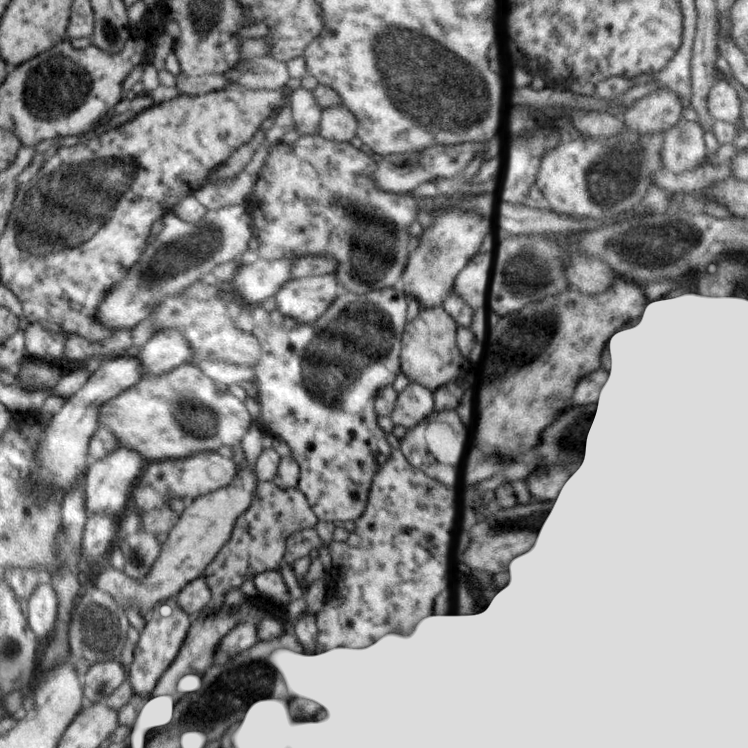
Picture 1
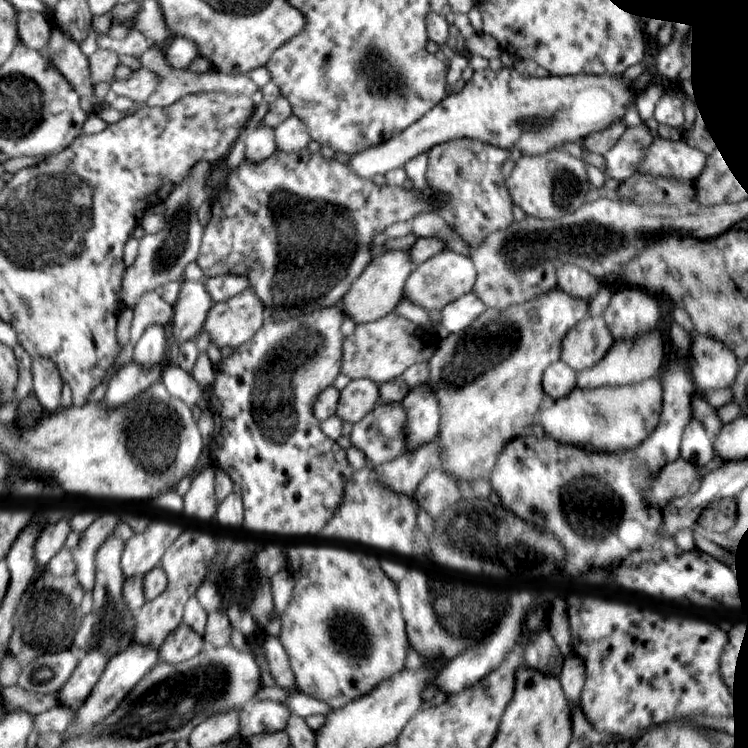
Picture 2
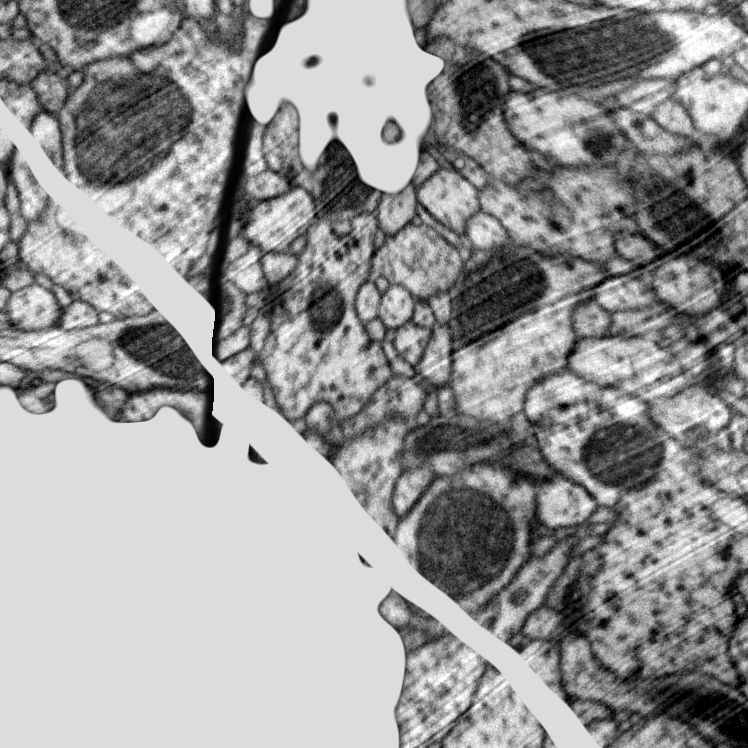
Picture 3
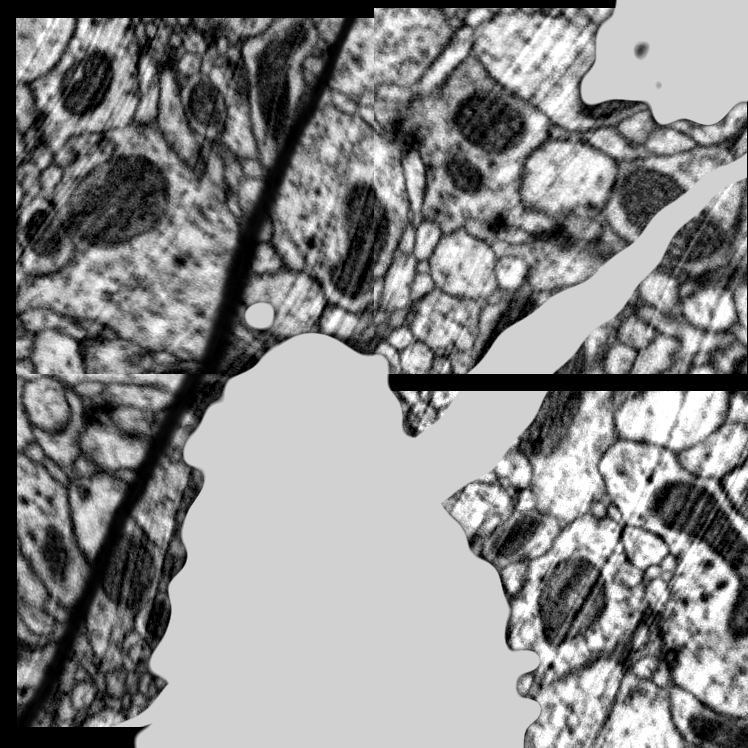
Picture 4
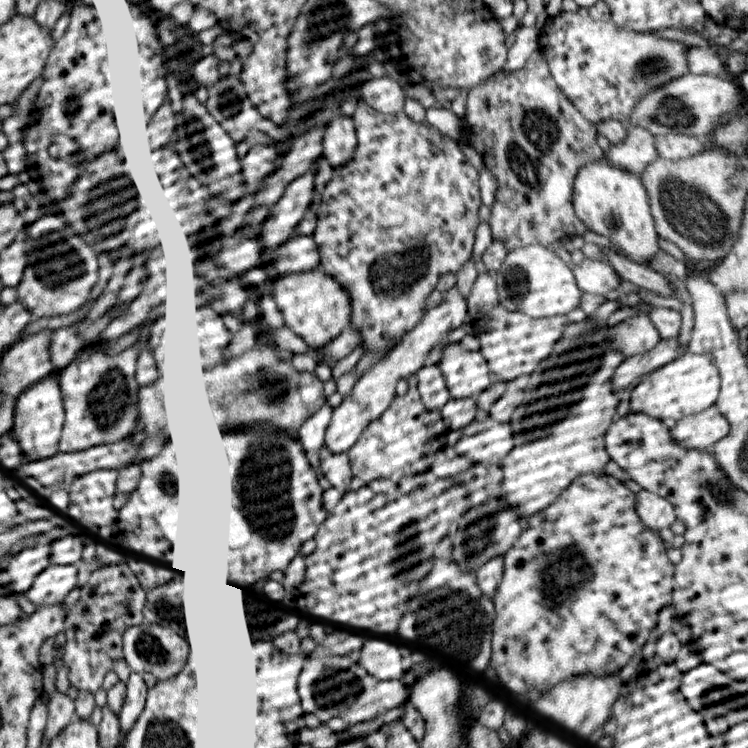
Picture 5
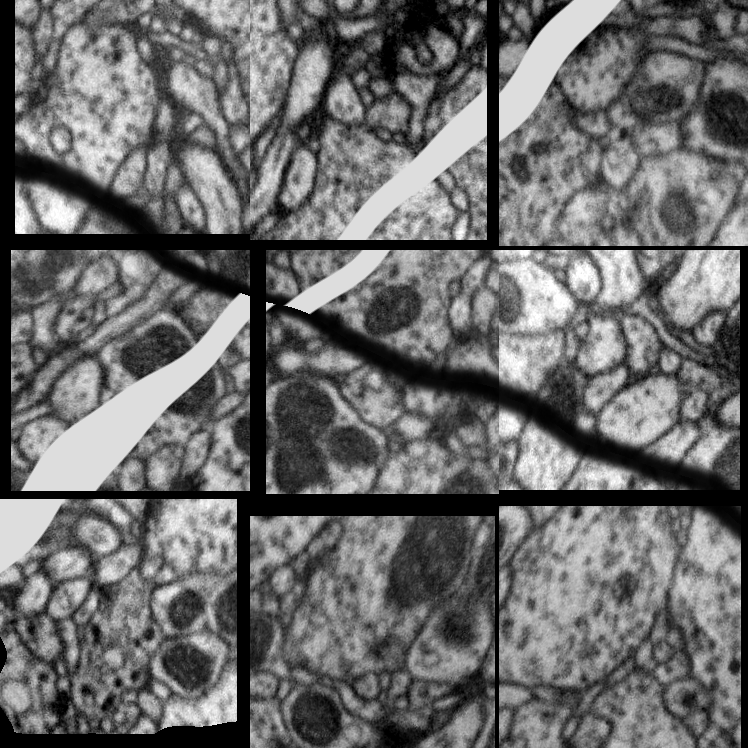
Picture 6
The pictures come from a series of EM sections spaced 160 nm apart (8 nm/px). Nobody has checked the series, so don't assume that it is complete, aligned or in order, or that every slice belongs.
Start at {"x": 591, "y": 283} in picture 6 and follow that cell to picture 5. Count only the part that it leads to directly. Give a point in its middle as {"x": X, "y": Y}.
{"x": 595, "y": 277}

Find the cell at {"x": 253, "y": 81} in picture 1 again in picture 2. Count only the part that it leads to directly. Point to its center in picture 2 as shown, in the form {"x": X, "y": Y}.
{"x": 176, "y": 84}

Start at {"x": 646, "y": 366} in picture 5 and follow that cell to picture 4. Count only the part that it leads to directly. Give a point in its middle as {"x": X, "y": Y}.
{"x": 658, "y": 358}

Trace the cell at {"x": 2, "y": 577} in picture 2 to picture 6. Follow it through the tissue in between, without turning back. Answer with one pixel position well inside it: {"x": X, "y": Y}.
{"x": 66, "y": 599}

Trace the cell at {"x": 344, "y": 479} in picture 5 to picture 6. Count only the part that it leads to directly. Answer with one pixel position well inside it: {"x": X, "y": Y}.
{"x": 380, "y": 403}

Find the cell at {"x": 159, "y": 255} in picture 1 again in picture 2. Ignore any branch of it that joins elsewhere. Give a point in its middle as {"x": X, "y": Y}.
{"x": 162, "y": 257}

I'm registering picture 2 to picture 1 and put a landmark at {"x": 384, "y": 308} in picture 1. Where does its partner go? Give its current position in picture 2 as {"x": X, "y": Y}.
{"x": 321, "y": 314}

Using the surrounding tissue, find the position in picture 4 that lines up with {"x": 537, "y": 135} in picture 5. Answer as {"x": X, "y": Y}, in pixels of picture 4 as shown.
{"x": 484, "y": 128}

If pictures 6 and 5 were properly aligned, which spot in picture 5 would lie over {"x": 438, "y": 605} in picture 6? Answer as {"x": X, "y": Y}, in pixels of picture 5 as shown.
{"x": 429, "y": 608}

